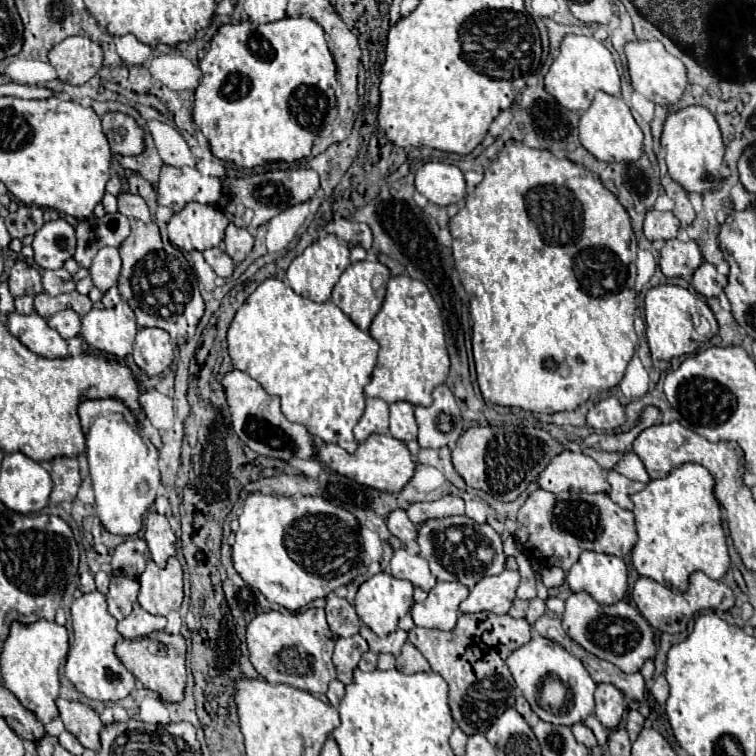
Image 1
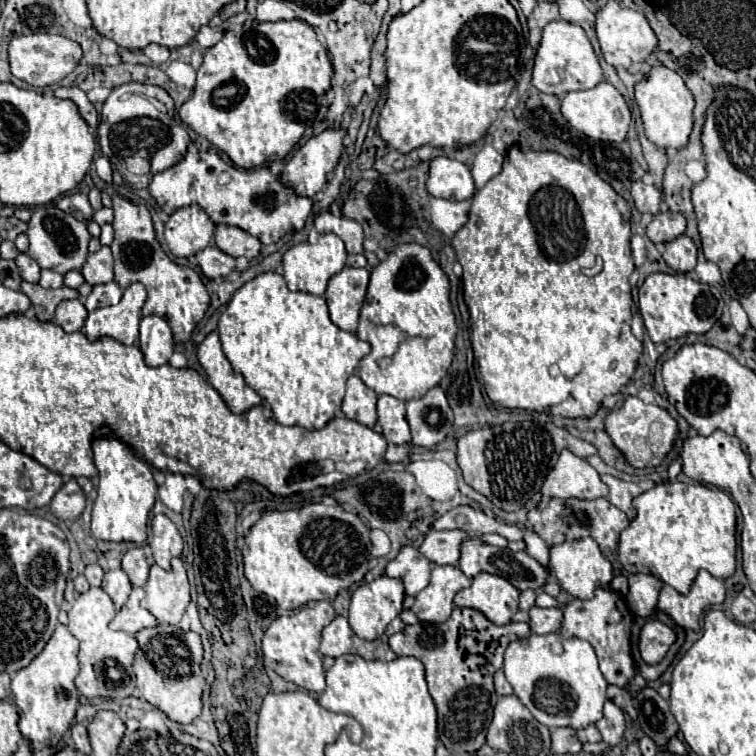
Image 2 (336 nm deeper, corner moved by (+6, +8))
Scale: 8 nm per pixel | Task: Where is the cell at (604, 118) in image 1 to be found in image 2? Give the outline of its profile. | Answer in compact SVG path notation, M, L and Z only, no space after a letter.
M599 82L591 90L579 90L579 92L567 92L561 100L561 112L565 120L577 130L583 132L585 136L593 140L603 140L603 142L623 142L631 124L631 112L621 96L621 92L611 86L609 82Z

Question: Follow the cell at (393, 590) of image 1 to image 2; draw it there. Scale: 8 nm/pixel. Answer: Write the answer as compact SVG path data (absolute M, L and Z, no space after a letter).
M379 576L373 582L361 584L353 596L351 596L351 606L349 606L349 624L353 628L353 632L359 638L365 640L375 640L383 634L383 630L387 628L387 624L401 612L403 608L403 584L397 578L389 578L389 576Z

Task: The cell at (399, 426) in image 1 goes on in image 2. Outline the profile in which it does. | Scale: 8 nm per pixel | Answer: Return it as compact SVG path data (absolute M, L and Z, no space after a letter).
M379 396L377 414L379 424L383 426L383 436L389 444L405 444L411 440L403 400L397 400L393 396Z

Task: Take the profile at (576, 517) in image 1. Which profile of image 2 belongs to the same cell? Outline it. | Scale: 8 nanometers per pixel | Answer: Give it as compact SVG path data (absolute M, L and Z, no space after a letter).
M543 498L527 514L527 528L533 530L535 534L539 534L549 548L553 548L557 544L563 544L563 542L581 540L585 536L591 536L599 544L599 548L605 556L609 556L617 550L619 532L627 524L629 524L629 518L625 516L625 512L621 512L617 506L613 506L607 498L595 498L595 500Z

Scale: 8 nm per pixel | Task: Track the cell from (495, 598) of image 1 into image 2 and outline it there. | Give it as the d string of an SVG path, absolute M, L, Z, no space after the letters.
M477 574L469 588L457 592L455 606L467 606L483 612L491 622L503 626L511 622L511 616L519 606L519 590L505 578L495 574Z

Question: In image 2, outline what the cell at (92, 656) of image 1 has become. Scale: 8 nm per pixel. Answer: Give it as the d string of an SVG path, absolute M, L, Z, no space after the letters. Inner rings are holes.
M89 588L89 592L81 594L71 610L69 610L69 632L79 640L81 648L79 648L79 674L75 678L75 686L77 690L85 696L85 698L125 698L125 696L131 696L133 690L135 690L135 684L133 684L133 674L131 674L131 664L133 664L133 656L135 656L135 650L137 650L137 640L131 636L131 634L125 634L125 632L115 632L109 628L109 622L113 620L115 616L115 606L111 602L111 598L101 590L101 588ZM107 658L113 658L117 660L119 666L125 668L125 674L129 678L125 678L121 684L117 686L109 686L101 674L97 672L101 666L103 666L103 660Z

